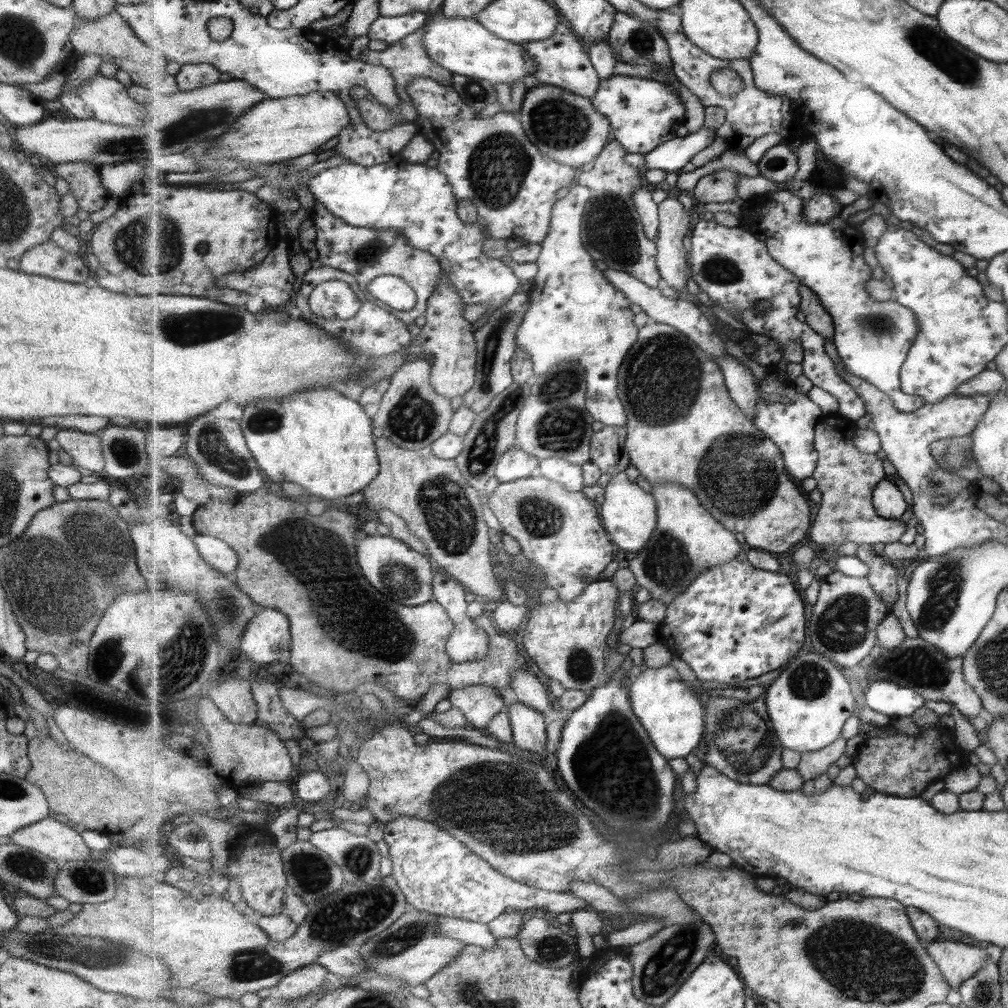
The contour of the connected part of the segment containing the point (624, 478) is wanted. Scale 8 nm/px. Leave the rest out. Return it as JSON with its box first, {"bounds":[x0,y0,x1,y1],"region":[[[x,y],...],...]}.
{"bounds":[600,472,658,552],"region":[[[622,472],[612,477],[604,488],[604,501],[600,507],[604,527],[612,537],[615,546],[639,552],[650,541],[658,523],[658,506],[656,496],[647,493],[641,486],[629,480],[629,476]]]}

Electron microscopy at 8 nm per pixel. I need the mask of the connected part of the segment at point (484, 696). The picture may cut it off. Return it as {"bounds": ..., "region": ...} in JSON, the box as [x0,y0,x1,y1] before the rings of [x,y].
{"bounds":[448,684,505,731],"region":[[[486,684],[454,690],[448,700],[464,712],[468,722],[479,731],[487,730],[493,717],[505,708],[502,695]]]}

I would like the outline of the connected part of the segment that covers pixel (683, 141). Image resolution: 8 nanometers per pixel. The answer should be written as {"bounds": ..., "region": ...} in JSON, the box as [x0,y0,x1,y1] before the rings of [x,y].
{"bounds":[644,127,717,172],"region":[[[703,127],[697,132],[689,132],[684,137],[664,142],[653,152],[646,154],[644,170],[659,168],[666,172],[677,172],[683,166],[687,166],[693,160],[693,156],[711,146],[717,135],[717,128]]]}

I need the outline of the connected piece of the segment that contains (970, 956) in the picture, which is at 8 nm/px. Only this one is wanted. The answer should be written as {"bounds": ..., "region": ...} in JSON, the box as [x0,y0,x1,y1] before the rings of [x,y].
{"bounds":[927,942,987,989],"region":[[[959,942],[927,944],[929,954],[940,967],[953,989],[983,966],[987,958],[983,949]]]}

